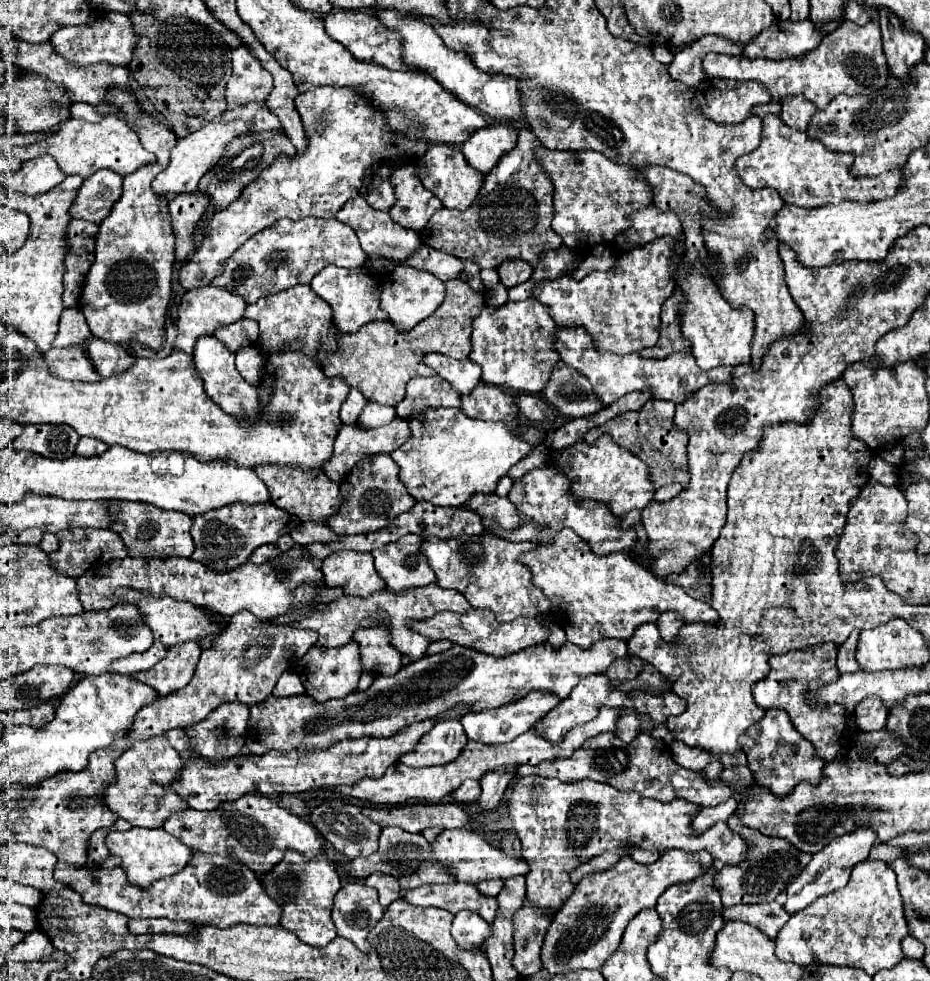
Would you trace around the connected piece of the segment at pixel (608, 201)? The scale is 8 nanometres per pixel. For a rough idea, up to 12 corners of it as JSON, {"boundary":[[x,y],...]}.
{"boundary":[[538,149],[552,229],[570,249],[610,243],[652,203],[636,167]]}

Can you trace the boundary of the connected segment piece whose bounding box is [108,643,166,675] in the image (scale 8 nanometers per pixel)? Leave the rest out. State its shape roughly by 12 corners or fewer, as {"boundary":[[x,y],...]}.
{"boundary":[[162,643],[108,665],[110,673],[152,669],[166,655]]}

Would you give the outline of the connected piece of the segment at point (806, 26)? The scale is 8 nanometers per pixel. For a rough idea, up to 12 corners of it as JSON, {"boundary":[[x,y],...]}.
{"boundary":[[780,21],[742,55],[786,59],[812,51],[828,33],[812,21]]}

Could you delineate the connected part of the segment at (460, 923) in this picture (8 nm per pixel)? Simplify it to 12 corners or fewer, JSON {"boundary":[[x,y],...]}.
{"boundary":[[460,911],[452,937],[464,949],[484,949],[490,925],[472,911]]}

